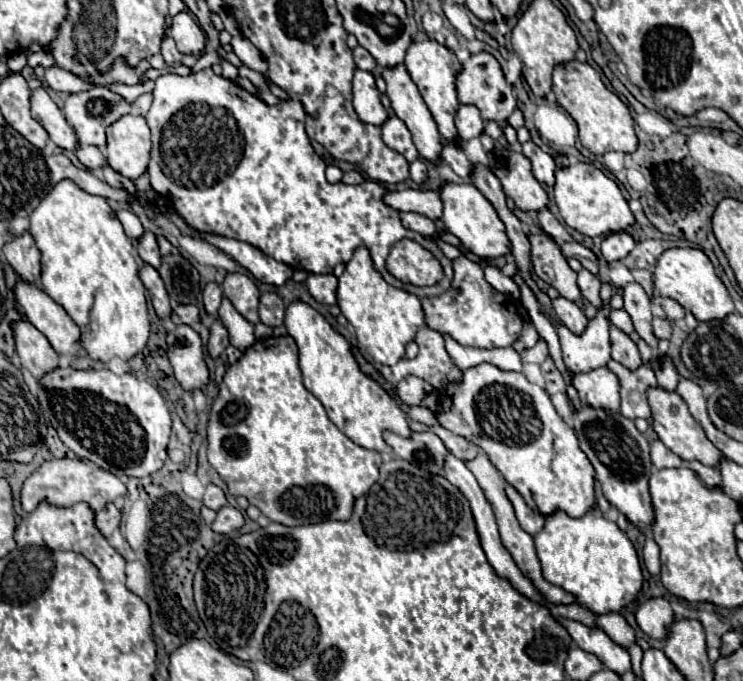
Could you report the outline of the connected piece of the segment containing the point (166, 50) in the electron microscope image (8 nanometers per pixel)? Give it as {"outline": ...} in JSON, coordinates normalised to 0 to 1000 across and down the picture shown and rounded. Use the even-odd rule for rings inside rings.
{"outline":[[[230,53],[219,56],[217,79],[219,79],[219,85],[222,85],[222,91],[225,91],[227,97],[241,94],[241,91],[244,91],[244,85],[246,85],[246,79],[238,73],[238,68],[236,68],[236,62],[233,62],[233,56],[230,56]]]}

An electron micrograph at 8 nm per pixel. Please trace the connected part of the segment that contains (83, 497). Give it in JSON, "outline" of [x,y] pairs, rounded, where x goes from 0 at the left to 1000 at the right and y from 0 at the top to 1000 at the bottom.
{"outline":[[[74,673],[58,678],[28,717],[28,746],[34,752],[44,752],[52,737],[66,737],[74,743],[98,743],[104,737],[117,737],[128,752],[139,749],[144,737],[155,737],[163,725],[168,725],[168,711],[149,693],[139,690],[125,678],[98,675],[98,673]]]}

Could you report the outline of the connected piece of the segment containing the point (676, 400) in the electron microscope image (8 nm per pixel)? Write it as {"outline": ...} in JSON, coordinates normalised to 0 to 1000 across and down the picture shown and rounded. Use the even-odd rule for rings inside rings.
{"outline":[[[876,567],[876,570],[871,570],[871,590],[873,590],[873,599],[876,599],[876,626],[884,634],[887,646],[900,661],[906,661],[922,678],[941,675],[952,684],[960,684],[960,687],[965,684],[965,673],[970,673],[973,667],[952,646],[949,634],[935,620],[935,614],[927,608],[927,599],[922,596],[922,587],[911,576],[900,576],[890,567]]]}

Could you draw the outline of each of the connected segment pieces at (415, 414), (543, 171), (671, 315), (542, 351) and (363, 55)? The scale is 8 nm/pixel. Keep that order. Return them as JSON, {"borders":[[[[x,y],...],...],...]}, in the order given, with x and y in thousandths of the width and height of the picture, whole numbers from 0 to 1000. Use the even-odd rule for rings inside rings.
{"borders":[[[[559,596],[550,602],[550,614],[553,617],[561,617],[561,620],[569,620],[575,626],[583,626],[588,623],[588,614],[585,614],[585,605],[575,602],[575,599],[567,599],[567,596]]],[[[715,206],[712,209],[707,209],[707,211],[701,211],[701,217],[704,217],[704,226],[715,235],[715,241],[717,241],[717,256],[720,256],[720,261],[728,267],[728,270],[736,270],[736,273],[744,273],[744,267],[747,267],[747,238],[744,238],[744,232],[736,226],[736,223],[731,223],[723,211],[717,211]]],[[[884,429],[879,432],[879,446],[890,449],[895,455],[895,461],[898,461],[900,470],[908,470],[911,473],[911,470],[917,470],[922,464],[922,452],[914,443],[908,443],[903,438],[895,438],[895,435],[884,432]]],[[[734,499],[723,502],[723,508],[717,514],[707,514],[707,520],[701,520],[701,526],[707,532],[717,532],[717,535],[731,535],[736,529],[736,523],[739,520],[736,520],[736,502]]],[[[480,68],[478,73],[475,73],[475,82],[478,82],[478,94],[480,94],[480,100],[486,100],[486,103],[497,103],[497,106],[513,106],[513,100],[510,100],[510,94],[505,91],[505,85],[489,70],[489,68]]]]}

